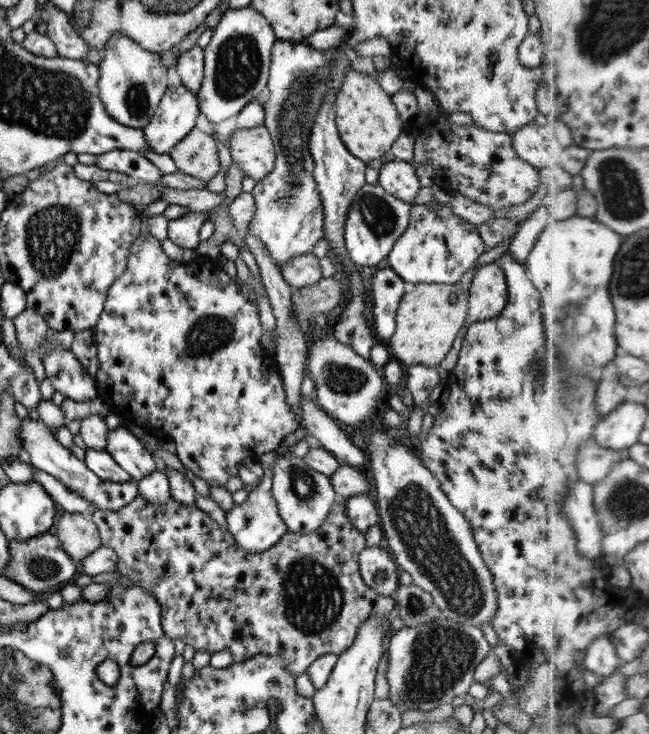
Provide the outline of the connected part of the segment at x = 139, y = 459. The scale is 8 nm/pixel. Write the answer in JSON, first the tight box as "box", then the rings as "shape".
{"box":[105,426,157,482],"shape":[[[127,426],[109,431],[105,450],[112,455],[114,462],[122,470],[126,470],[136,482],[157,471],[152,454]]]}

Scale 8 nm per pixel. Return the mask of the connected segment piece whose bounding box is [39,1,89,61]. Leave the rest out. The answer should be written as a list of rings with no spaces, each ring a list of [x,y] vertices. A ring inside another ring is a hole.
[[[44,2],[40,18],[46,23],[46,35],[56,45],[57,54],[72,60],[85,60],[89,46],[73,28],[73,20],[52,2]]]

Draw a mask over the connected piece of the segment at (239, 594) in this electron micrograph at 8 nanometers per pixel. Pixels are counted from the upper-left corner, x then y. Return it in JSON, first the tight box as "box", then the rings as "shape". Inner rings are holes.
{"box":[92,496,395,676],"shape":[[[141,496],[136,497],[132,502],[123,506],[120,510],[96,509],[92,513],[92,520],[96,523],[101,544],[112,548],[118,557],[117,571],[127,576],[129,582],[148,591],[160,603],[162,612],[162,628],[168,638],[174,640],[181,638],[185,644],[189,644],[198,650],[208,650],[211,655],[220,650],[229,650],[233,656],[233,662],[242,662],[243,660],[252,658],[257,654],[267,654],[270,656],[277,655],[282,657],[285,667],[295,676],[302,674],[307,668],[321,656],[325,654],[342,654],[352,646],[360,627],[368,621],[368,619],[376,619],[381,624],[383,632],[391,636],[394,633],[390,619],[393,617],[395,609],[395,601],[391,596],[379,595],[370,586],[366,586],[359,571],[360,553],[367,547],[366,539],[363,532],[356,530],[351,523],[345,511],[345,500],[347,497],[339,496],[335,499],[331,511],[327,514],[326,520],[322,526],[312,532],[290,532],[274,543],[268,550],[258,554],[244,552],[237,544],[235,539],[227,530],[224,530],[214,521],[206,512],[199,509],[194,504],[184,504],[175,499],[168,499],[166,502],[152,503],[148,502]]]}

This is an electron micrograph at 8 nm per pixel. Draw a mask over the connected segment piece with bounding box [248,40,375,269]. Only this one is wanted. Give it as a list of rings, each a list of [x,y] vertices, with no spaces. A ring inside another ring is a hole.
[[[277,40],[271,50],[262,125],[270,132],[276,160],[271,173],[258,182],[251,192],[255,211],[248,230],[267,248],[271,261],[279,269],[289,260],[310,253],[324,236],[325,212],[314,178],[309,140],[316,114],[327,98],[331,83],[329,68],[336,55],[344,55],[351,62],[351,70],[367,75],[375,70],[370,56],[356,53],[348,44],[324,51],[301,41]]]

